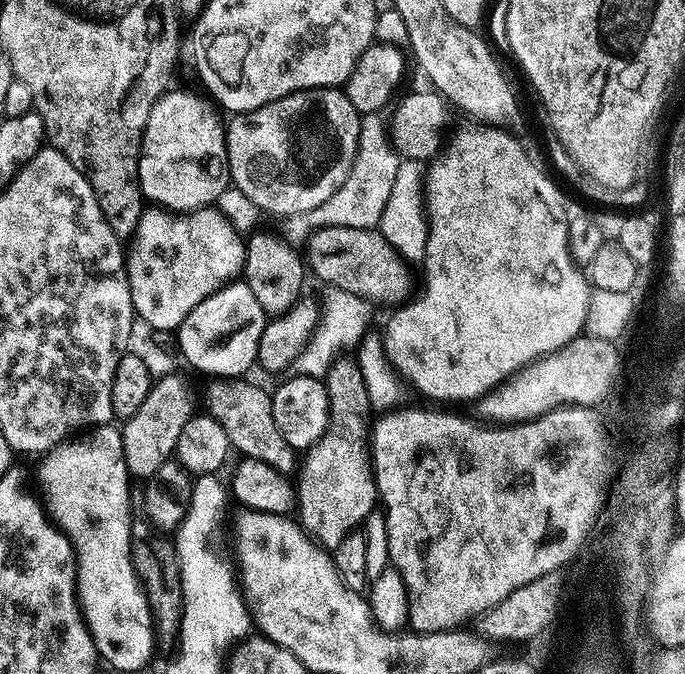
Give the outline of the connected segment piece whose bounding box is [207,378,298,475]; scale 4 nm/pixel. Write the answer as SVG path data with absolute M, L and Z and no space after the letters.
M232 378L227 382L212 382L208 388L207 411L220 423L222 430L226 430L229 445L233 449L241 448L245 457L273 464L278 471L289 475L295 471L298 460L294 458L295 449L289 446L274 422L272 397L268 394L263 396L254 385L246 381L244 378Z

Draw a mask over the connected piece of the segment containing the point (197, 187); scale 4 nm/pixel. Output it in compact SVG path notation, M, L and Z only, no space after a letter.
M169 90L160 97L160 101L150 110L150 118L144 127L144 142L140 145L140 190L149 201L175 213L190 212L197 208L207 208L215 205L220 195L230 187L230 173L228 171L228 142L226 139L226 124L218 111L217 105L211 99L199 96L196 92L175 92Z

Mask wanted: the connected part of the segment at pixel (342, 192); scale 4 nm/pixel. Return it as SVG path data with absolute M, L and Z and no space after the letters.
M365 112L360 118L360 137L356 147L356 157L350 166L350 174L346 174L346 182L322 202L314 210L303 213L299 217L298 223L307 230L317 230L319 228L371 228L375 229L382 218L382 210L386 210L386 202L390 202L390 190L394 190L394 178L398 174L398 166L401 157L397 156L392 141L388 139L386 120L380 112Z

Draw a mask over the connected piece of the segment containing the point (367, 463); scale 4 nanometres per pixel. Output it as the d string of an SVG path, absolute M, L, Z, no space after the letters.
M338 417L333 422L328 422L328 431L320 436L320 440L307 449L305 460L299 469L300 480L297 479L297 503L299 523L306 532L314 537L323 547L335 550L342 542L340 536L346 536L349 532L357 529L360 522L366 519L378 504L376 491L375 471L371 464L369 450L369 422L359 421L353 423Z

